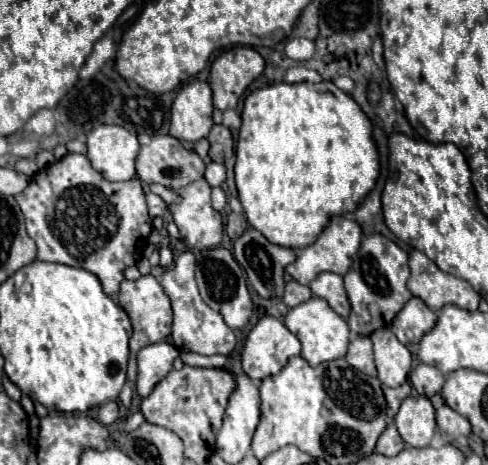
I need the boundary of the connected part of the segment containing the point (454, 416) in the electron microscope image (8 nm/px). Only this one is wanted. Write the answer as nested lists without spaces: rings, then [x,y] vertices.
[[[443,404],[437,410],[437,430],[445,440],[453,442],[459,436],[469,436],[471,434],[471,424],[465,416],[457,414],[453,408]]]

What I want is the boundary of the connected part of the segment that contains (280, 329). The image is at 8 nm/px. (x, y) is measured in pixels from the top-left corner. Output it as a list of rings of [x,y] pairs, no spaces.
[[[263,316],[249,332],[243,348],[243,370],[255,382],[283,370],[291,356],[301,352],[301,342],[287,326],[273,318]]]

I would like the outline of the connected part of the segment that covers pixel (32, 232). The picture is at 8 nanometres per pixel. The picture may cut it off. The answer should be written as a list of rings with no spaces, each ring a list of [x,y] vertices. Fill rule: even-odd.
[[[69,152],[61,160],[55,160],[53,164],[41,168],[31,178],[29,186],[15,196],[15,200],[25,216],[27,232],[37,244],[37,258],[43,262],[59,262],[73,268],[83,268],[95,274],[103,284],[105,294],[109,296],[119,292],[119,284],[123,282],[123,270],[141,260],[143,248],[147,246],[147,238],[153,228],[139,178],[109,182],[97,170],[93,170],[89,158],[83,154]]]

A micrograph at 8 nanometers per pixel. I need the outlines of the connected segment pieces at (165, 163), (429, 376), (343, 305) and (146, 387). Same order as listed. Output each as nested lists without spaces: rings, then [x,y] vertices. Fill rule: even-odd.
[[[153,136],[151,144],[141,146],[135,166],[137,166],[137,176],[143,182],[147,182],[147,184],[157,182],[157,184],[163,184],[165,188],[183,188],[189,182],[203,178],[203,174],[205,174],[205,162],[197,156],[197,152],[187,150],[173,136]]]
[[[417,364],[411,374],[409,374],[409,382],[411,386],[423,394],[423,396],[435,396],[441,392],[443,384],[445,384],[445,374],[439,372],[439,368],[429,366],[429,364]]]
[[[323,272],[319,274],[311,284],[309,284],[313,296],[323,298],[329,302],[329,306],[341,316],[347,318],[349,316],[349,300],[347,300],[347,292],[343,286],[343,276],[333,274],[333,272]]]
[[[157,342],[143,348],[137,356],[137,394],[141,398],[149,396],[151,390],[171,372],[173,360],[179,350],[169,342]]]

